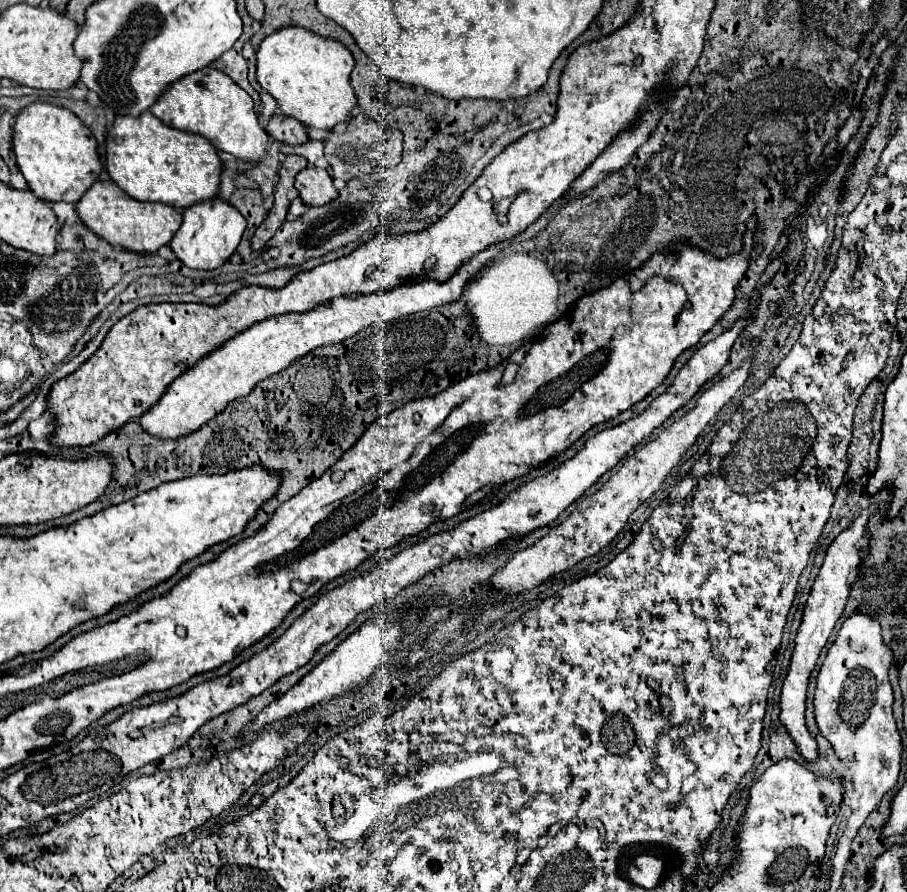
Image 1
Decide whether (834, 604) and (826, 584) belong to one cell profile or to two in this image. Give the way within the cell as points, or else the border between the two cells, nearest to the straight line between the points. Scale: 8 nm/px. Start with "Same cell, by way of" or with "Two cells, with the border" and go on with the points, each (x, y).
Same cell, by way of (829, 598)

